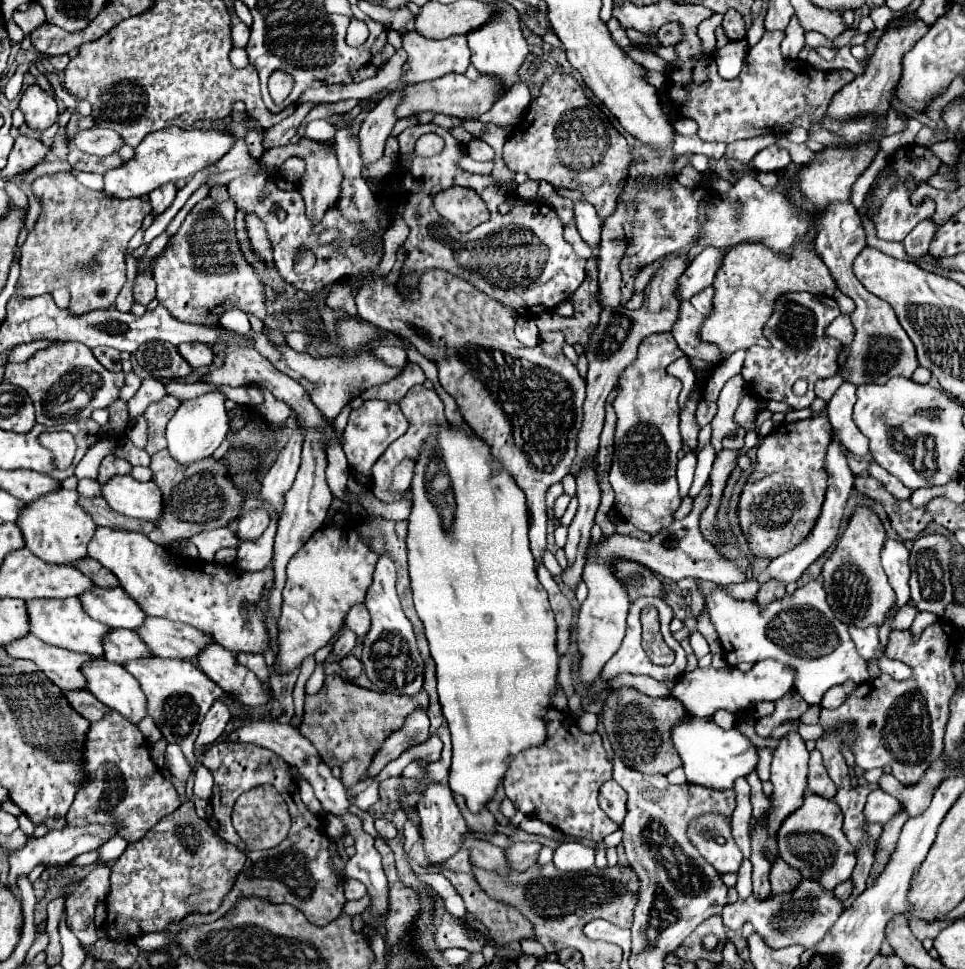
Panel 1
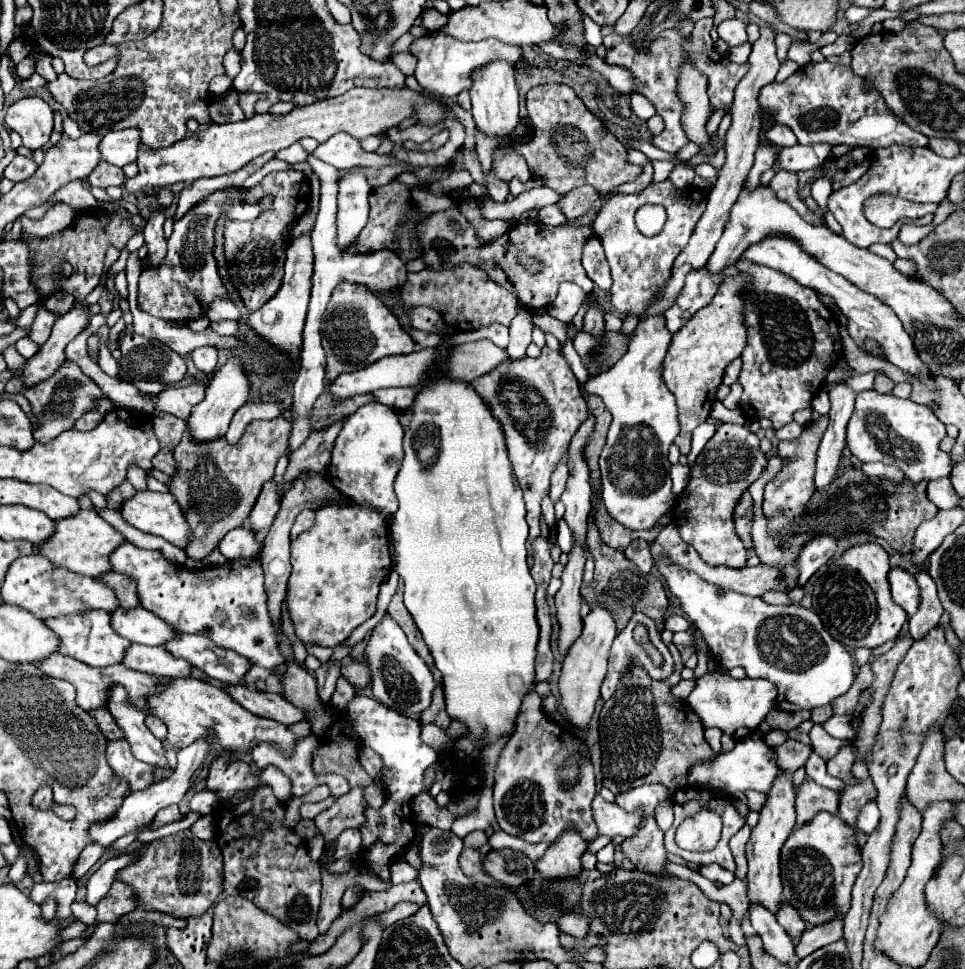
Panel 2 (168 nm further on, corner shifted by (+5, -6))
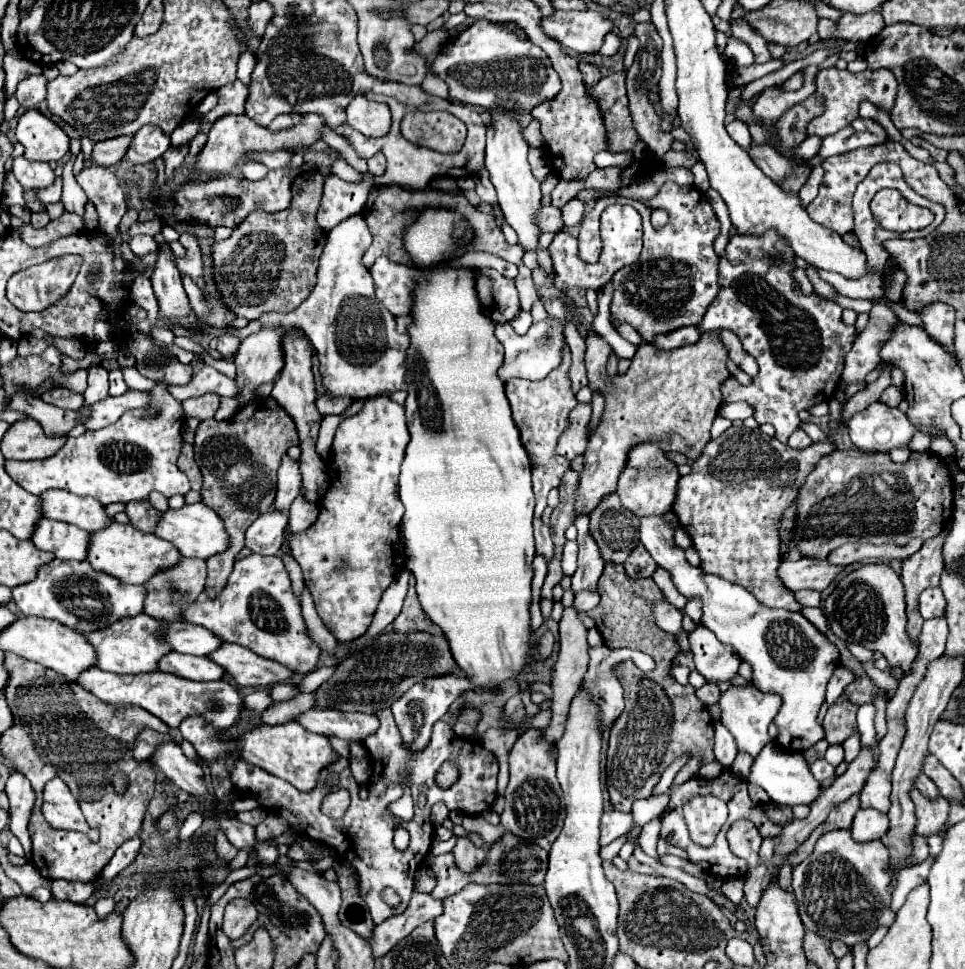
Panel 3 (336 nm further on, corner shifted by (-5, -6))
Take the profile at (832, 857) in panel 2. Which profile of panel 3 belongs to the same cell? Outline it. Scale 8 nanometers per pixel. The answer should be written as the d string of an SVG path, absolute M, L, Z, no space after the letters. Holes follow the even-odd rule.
M850 829L828 831L822 835L816 841L814 851L792 871L794 897L804 927L826 939L840 939L852 947L866 941L878 925L892 925L894 913L890 911L888 869L888 849L882 841L858 843L852 839Z

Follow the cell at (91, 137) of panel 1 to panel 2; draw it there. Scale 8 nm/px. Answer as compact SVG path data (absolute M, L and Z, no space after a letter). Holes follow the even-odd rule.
M124 129L124 131L112 131L104 135L100 143L100 153L104 161L116 167L124 167L132 161L136 161L138 147L142 145L140 141L140 131L138 129Z

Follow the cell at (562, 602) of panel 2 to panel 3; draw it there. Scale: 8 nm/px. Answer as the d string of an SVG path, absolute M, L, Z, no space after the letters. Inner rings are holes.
M568 605L564 607L564 613L562 613L562 619L560 619L560 653L558 653L558 661L556 665L552 667L552 721L550 725L544 729L544 735L548 741L556 743L560 737L562 737L562 731L566 727L566 715L568 715L568 707L570 707L570 701L572 697L578 693L578 687L582 683L582 677L586 673L586 667L588 667L588 641L586 641L586 635L588 635L588 629L584 627L582 623L582 615L580 611L574 607L574 605Z

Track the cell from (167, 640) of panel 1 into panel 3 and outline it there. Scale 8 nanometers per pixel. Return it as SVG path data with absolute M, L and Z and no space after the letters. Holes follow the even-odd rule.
M224 643L218 647L218 651L214 651L214 655L208 657L218 663L234 679L236 685L242 687L270 687L292 677L292 671L284 665L272 659L264 659L236 643Z

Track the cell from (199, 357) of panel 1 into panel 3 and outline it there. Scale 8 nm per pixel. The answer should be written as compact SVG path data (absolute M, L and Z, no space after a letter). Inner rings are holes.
M224 335L224 337L218 339L218 347L216 347L216 351L218 351L224 359L230 359L230 357L236 353L238 345L240 345L240 341L238 341L236 337L232 337L232 335Z

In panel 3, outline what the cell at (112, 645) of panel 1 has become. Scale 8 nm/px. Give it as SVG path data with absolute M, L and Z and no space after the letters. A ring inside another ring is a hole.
M172 651L170 655L164 655L162 663L158 663L158 669L192 681L214 681L214 679L222 679L224 675L224 669L212 663L208 657L182 655L176 651Z

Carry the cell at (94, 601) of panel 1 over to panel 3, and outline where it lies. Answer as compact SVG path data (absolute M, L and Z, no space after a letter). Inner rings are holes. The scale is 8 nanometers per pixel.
M166 621L166 631L168 635L162 635L162 639L166 639L166 643L170 643L170 647L174 647L174 651L178 653L208 655L222 645L220 637L188 621Z

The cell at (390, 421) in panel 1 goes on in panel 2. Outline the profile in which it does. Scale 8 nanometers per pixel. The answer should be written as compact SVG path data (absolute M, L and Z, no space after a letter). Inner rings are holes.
M368 403L342 421L332 449L328 477L348 497L350 505L326 505L316 513L314 525L292 539L292 575L288 581L288 607L296 635L304 643L336 647L376 613L376 597L392 571L388 519L396 511L392 491L400 469L402 425L398 411L382 403ZM388 459L394 459L390 465Z

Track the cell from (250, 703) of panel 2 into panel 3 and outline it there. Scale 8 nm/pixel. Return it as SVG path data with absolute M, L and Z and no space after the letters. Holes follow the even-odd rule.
M312 707L294 721L312 733L336 735L346 741L364 741L366 735L378 729L378 717L374 715L338 711L330 707Z

